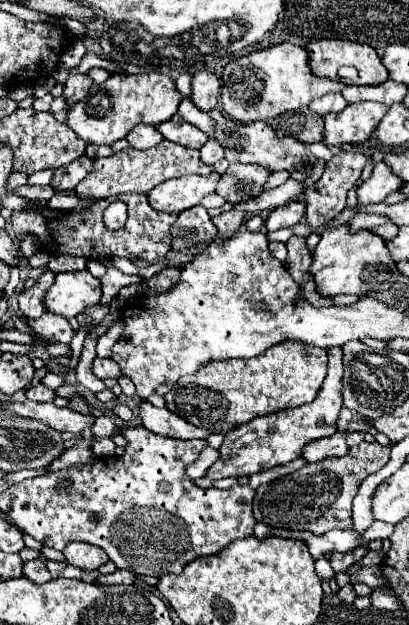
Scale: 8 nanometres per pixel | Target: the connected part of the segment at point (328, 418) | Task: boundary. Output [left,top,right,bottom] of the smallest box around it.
[205,347,343,479]

